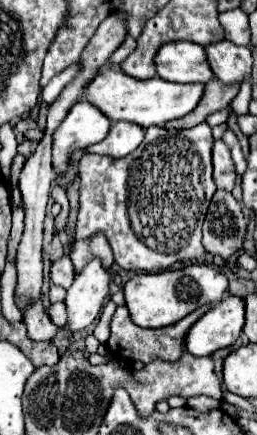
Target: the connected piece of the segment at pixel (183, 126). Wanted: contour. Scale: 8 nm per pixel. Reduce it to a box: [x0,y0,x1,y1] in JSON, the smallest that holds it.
[165,80,239,130]

